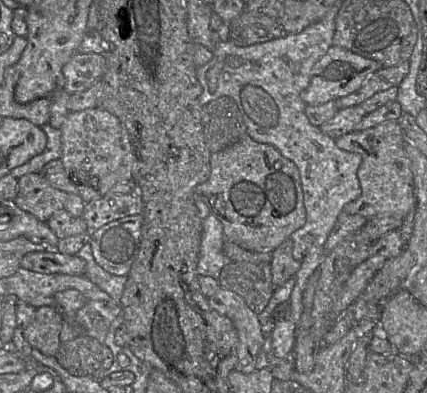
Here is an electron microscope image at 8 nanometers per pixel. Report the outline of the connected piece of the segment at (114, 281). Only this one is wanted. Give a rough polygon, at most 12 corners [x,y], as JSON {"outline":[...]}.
{"outline":[[89,242],[77,255],[84,276],[120,304],[126,276],[110,274],[93,258]]}

